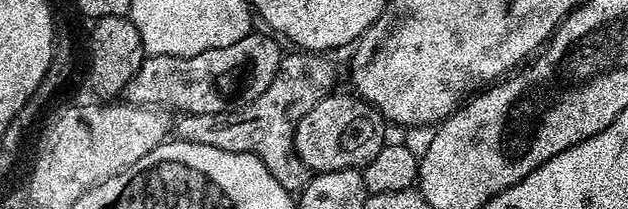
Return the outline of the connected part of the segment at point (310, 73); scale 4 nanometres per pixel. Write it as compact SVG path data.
M301 49L293 53L295 55L283 54L280 69L276 69L276 77L272 77L272 85L268 85L256 101L243 103L241 107L224 113L179 114L176 119L177 138L186 143L212 145L216 149L255 155L286 191L301 193L306 188L306 182L312 178L312 172L296 153L296 129L304 113L335 90L334 63L322 53Z

